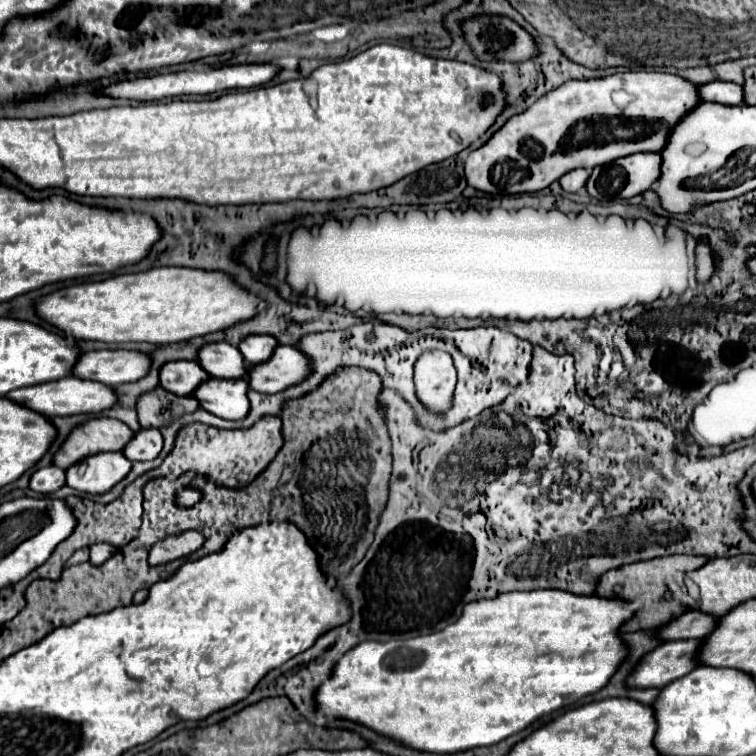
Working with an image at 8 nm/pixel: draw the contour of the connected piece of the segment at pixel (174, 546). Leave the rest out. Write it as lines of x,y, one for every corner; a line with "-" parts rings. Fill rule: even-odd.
187,531
187,533
179,533
175,537
167,537
165,539
165,561
173,561
179,557
185,557
193,551
197,551
203,545
205,537
197,531

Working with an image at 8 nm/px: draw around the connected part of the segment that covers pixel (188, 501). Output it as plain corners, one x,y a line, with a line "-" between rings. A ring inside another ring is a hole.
187,487
187,489
183,489
183,491
177,495
177,505
179,505
179,507
191,507
191,505
195,505
195,503
199,503
199,501
201,501
199,489

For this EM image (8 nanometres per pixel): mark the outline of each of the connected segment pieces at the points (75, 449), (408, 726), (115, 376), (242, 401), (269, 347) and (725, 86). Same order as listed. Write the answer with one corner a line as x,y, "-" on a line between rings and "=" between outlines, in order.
93,417
71,429
69,437
53,455
53,465
67,469
87,455
101,451
121,451
133,431
119,419
=
547,589
547,591
513,591
513,593
501,593
495,599
483,599
483,601
471,601
471,605
465,605
463,615
459,617
459,621
455,621
453,625
447,625
447,629
441,629
439,633
431,633
431,635
421,635
421,637
413,637
407,641
363,641
359,645
355,645
353,649
349,649
347,653
339,655
335,661
335,669
331,673
331,677
327,681
323,681
323,685
319,685
317,695
315,695
315,711
323,717
331,717
331,719
347,719
359,725
365,725
369,729
373,729
379,735
389,737
391,741
403,745
403,747
411,747
415,751
425,751
425,753
459,753
463,749
475,749
475,747
487,747
487,745
495,745
501,739
515,735
519,731
523,731
527,725
531,725
535,719
549,715
561,707
573,705
575,701
579,701
585,695
591,695
599,689
603,689
607,685
607,681
611,679
611,675
617,671
617,667
621,665
621,661
627,655
627,647
621,643
619,639
619,627
625,619
629,619
633,615
633,609
629,603
621,601
621,599
601,599
595,595
589,597
581,597
581,595
573,595
567,591
559,591
559,589
=
91,351
83,353
75,363
73,377
99,381
103,385
115,387
121,383
131,383
147,375
151,359
147,353
139,351
=
207,379
195,389
199,405
223,419
241,421
249,413
245,379
=
247,335
237,345
237,349
243,353
243,359
247,361
247,365
257,365
271,357
275,345
277,341
271,335
=
711,81
701,85
701,101
715,101
723,105
739,105
743,101
743,87
735,83

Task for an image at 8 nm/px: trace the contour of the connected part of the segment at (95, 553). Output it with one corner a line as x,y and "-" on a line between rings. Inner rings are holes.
97,543
97,545
91,545
91,563
101,563
101,561
107,561
111,557
111,553
115,553
115,547
111,547
109,543

